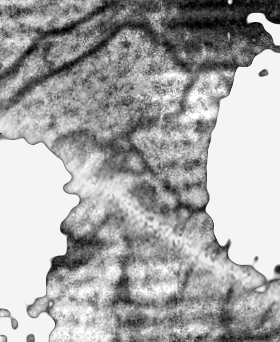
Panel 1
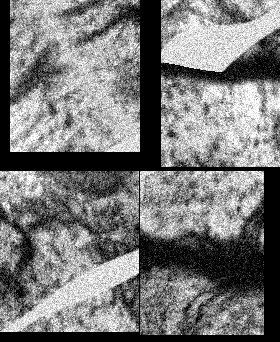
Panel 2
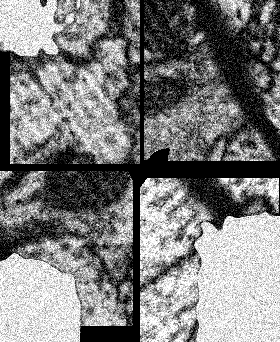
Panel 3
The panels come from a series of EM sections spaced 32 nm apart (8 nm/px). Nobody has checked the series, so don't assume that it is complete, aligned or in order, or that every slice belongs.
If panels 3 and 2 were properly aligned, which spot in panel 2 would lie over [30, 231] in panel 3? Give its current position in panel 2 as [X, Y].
[48, 207]

